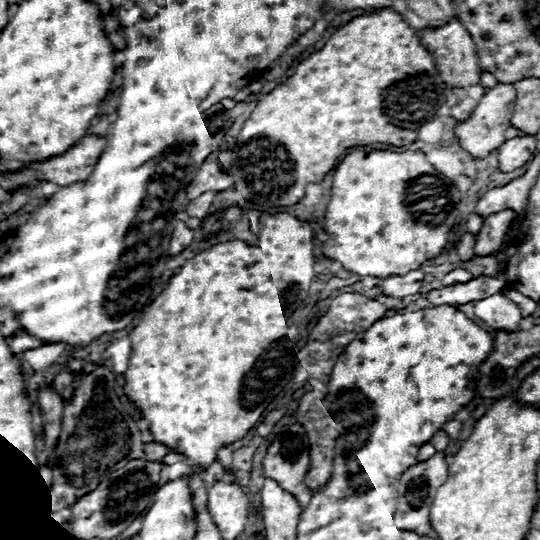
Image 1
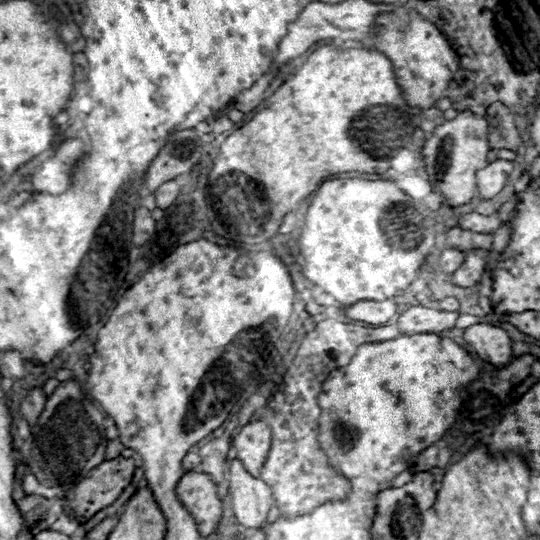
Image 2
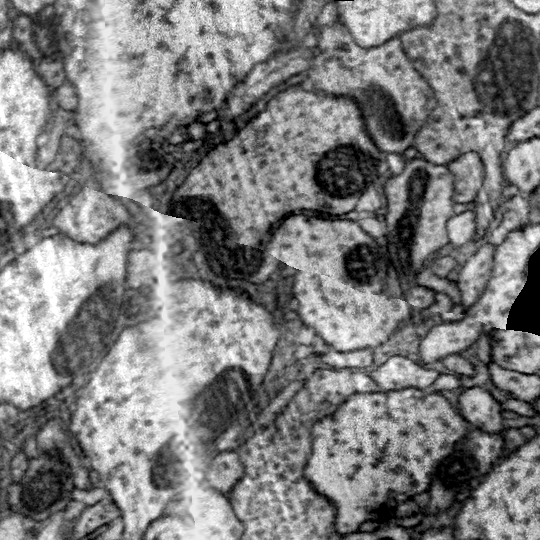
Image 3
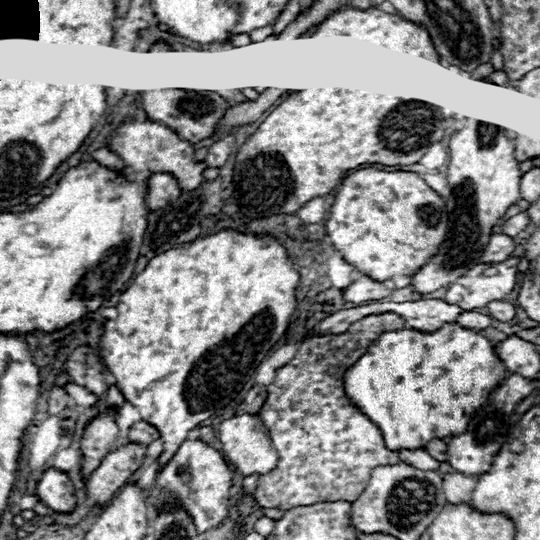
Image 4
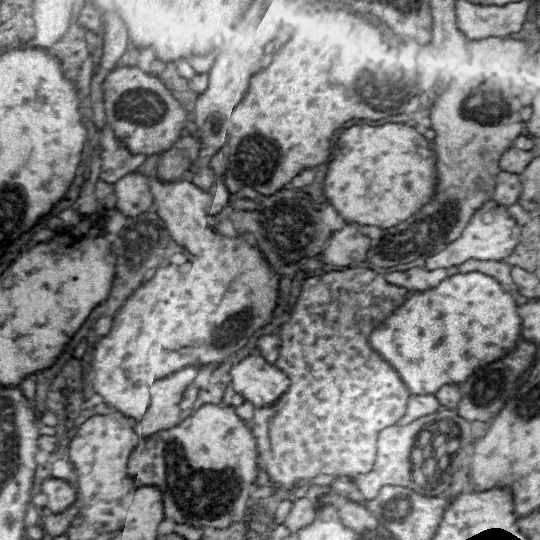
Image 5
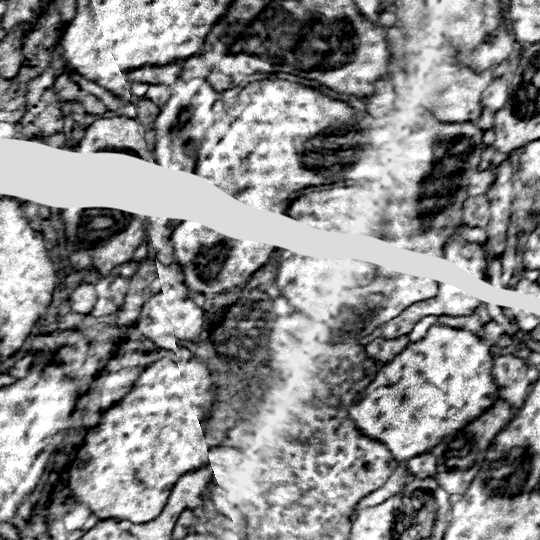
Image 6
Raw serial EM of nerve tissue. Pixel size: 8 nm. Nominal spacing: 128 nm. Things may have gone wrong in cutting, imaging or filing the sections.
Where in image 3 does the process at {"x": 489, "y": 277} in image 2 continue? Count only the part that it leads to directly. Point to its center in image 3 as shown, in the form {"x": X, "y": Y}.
{"x": 484, "y": 345}

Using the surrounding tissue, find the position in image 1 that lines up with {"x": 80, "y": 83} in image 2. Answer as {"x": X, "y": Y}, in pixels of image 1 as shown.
{"x": 118, "y": 89}

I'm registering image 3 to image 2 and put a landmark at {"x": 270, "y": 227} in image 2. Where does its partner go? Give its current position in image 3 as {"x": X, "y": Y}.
{"x": 269, "y": 264}

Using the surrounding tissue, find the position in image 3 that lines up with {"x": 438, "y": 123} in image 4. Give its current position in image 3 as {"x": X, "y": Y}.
{"x": 367, "y": 172}

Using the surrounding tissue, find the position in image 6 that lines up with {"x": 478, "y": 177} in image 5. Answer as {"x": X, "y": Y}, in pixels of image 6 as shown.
{"x": 446, "y": 209}

